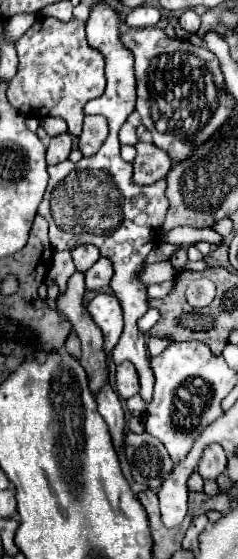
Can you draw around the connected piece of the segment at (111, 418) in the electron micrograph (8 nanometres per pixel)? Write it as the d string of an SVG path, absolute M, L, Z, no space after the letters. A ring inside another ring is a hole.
M106 383L102 387L102 393L96 395L96 403L98 403L98 411L104 417L104 421L108 423L108 429L112 433L112 439L116 445L122 445L124 439L124 413L120 407L120 397L114 393L114 389Z

